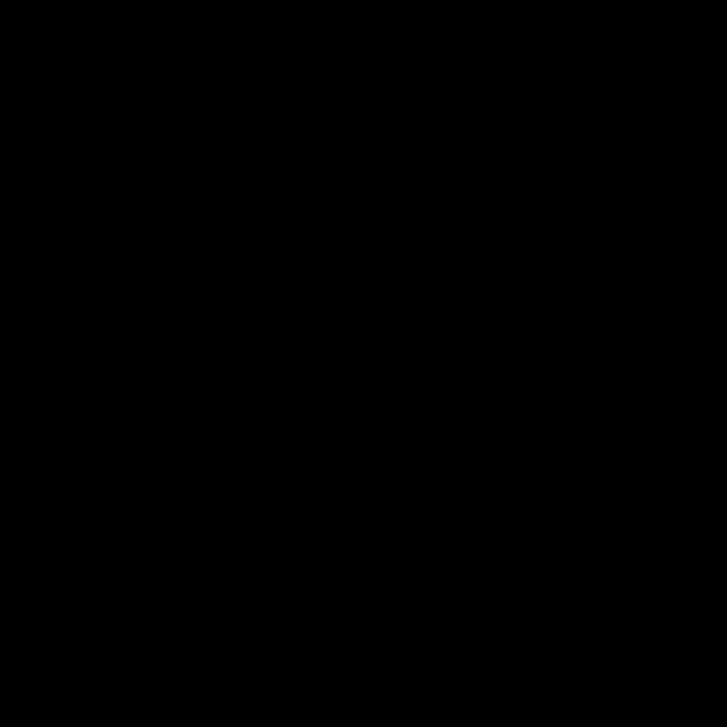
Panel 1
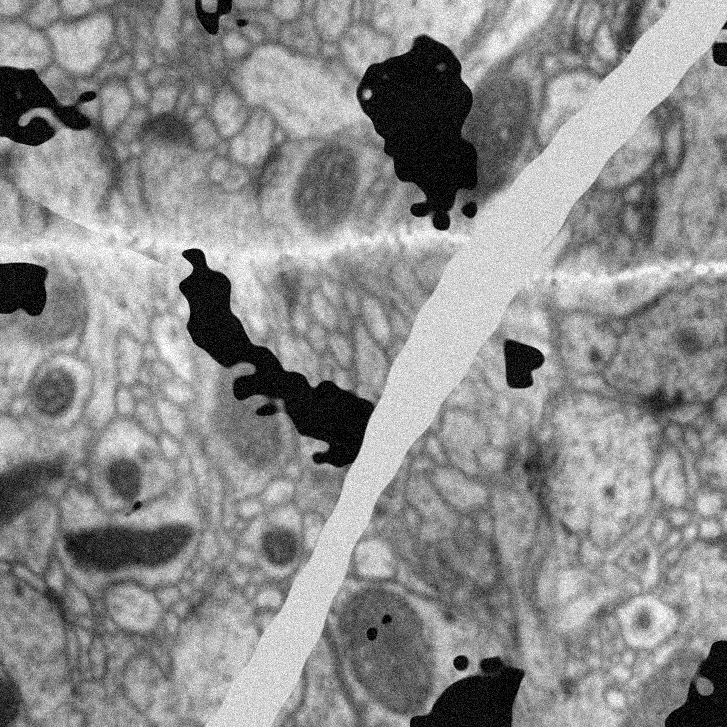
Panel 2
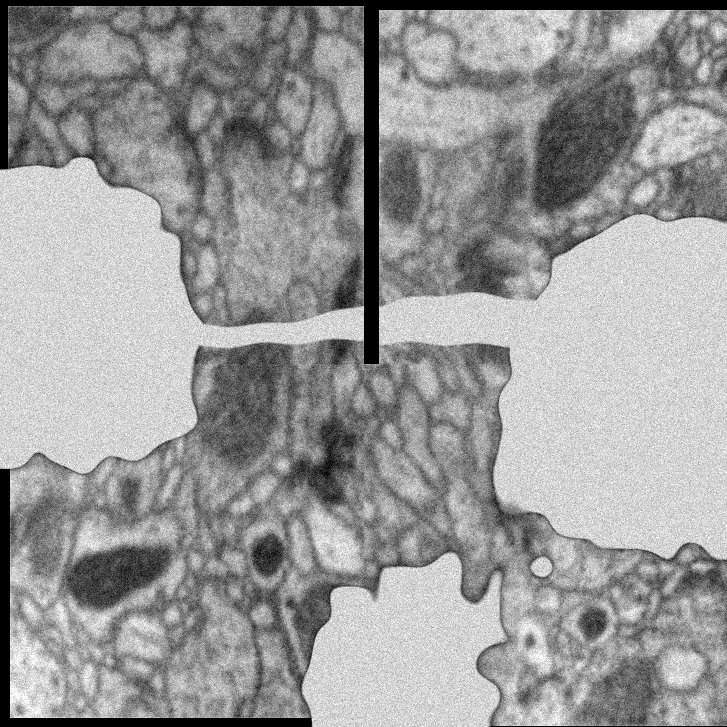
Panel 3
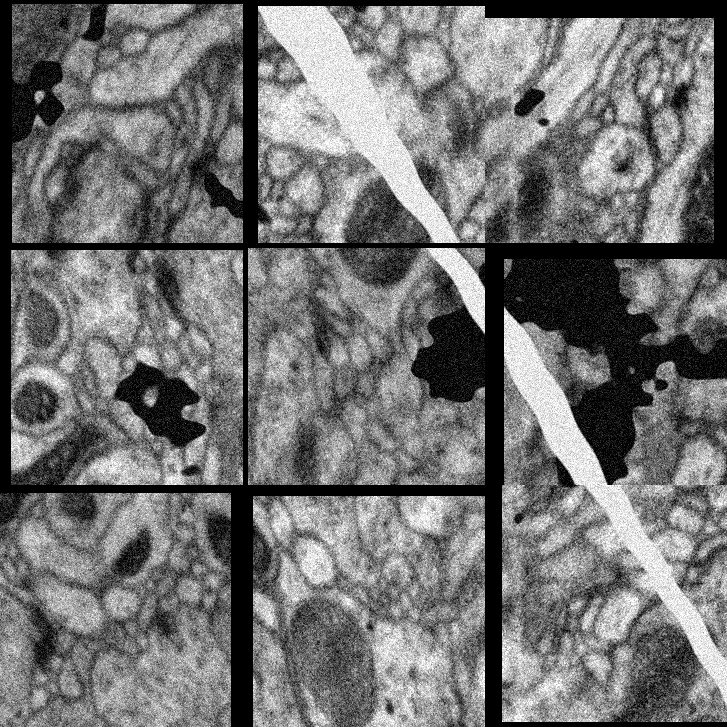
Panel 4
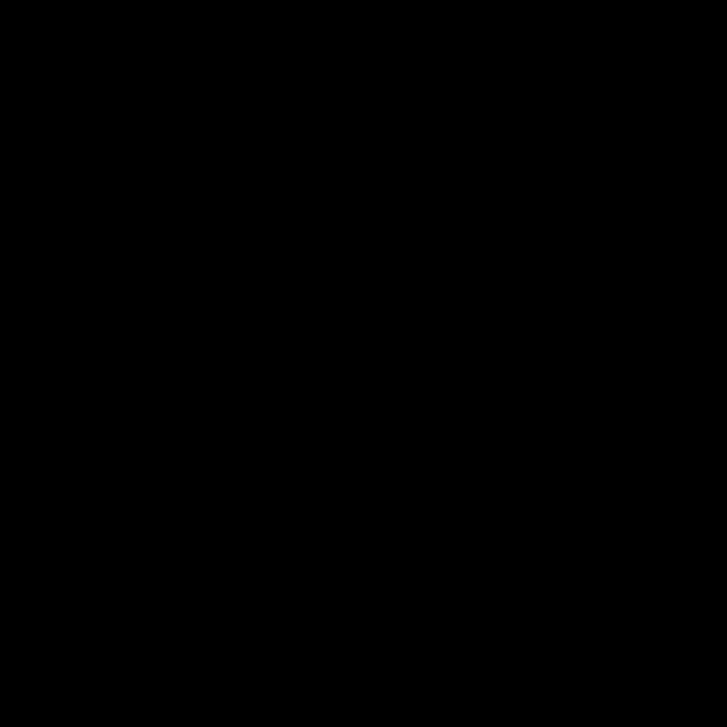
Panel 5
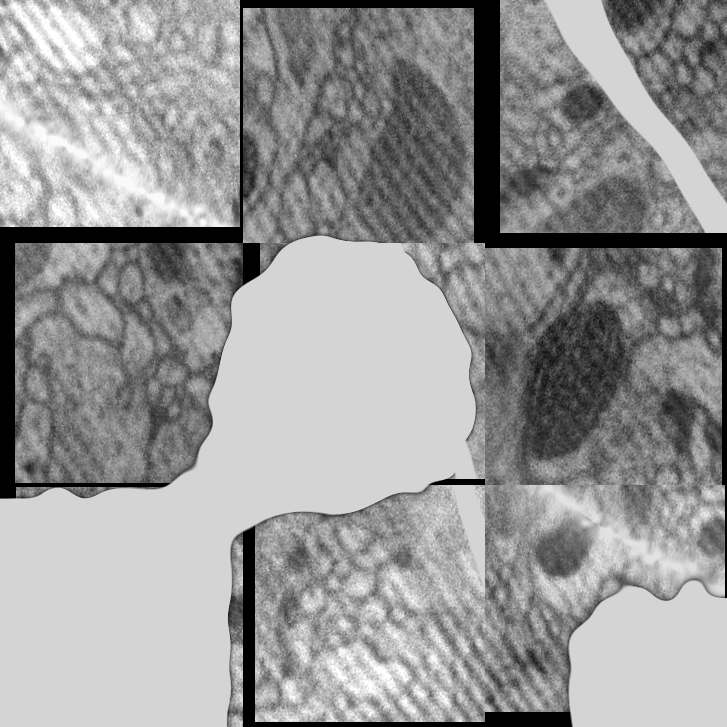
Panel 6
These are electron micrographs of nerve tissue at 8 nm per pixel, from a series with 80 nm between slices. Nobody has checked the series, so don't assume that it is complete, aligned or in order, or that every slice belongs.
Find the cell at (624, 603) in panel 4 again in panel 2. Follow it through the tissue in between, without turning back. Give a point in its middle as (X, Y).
(643, 623)

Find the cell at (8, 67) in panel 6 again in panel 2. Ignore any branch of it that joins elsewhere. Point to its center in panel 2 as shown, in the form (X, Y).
(312, 527)

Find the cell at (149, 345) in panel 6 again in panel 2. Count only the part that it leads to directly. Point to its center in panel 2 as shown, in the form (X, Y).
(76, 45)

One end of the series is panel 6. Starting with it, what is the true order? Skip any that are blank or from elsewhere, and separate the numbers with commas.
6, 3, 2, 4

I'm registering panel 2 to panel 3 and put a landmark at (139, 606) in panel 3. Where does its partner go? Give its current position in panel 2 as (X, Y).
(141, 581)

